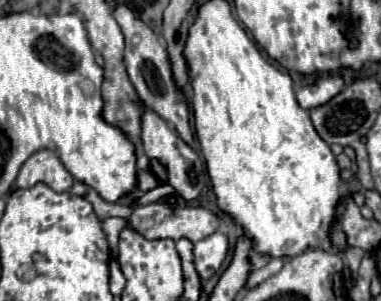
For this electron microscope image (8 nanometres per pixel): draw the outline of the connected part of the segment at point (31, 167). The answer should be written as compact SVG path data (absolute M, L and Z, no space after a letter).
M41 149L37 153L33 153L21 167L19 175L17 175L17 187L27 189L33 187L35 183L45 183L49 185L53 191L61 193L61 191L69 191L73 185L73 177L71 173L63 167L63 163L59 161L59 157L49 151L49 149Z

